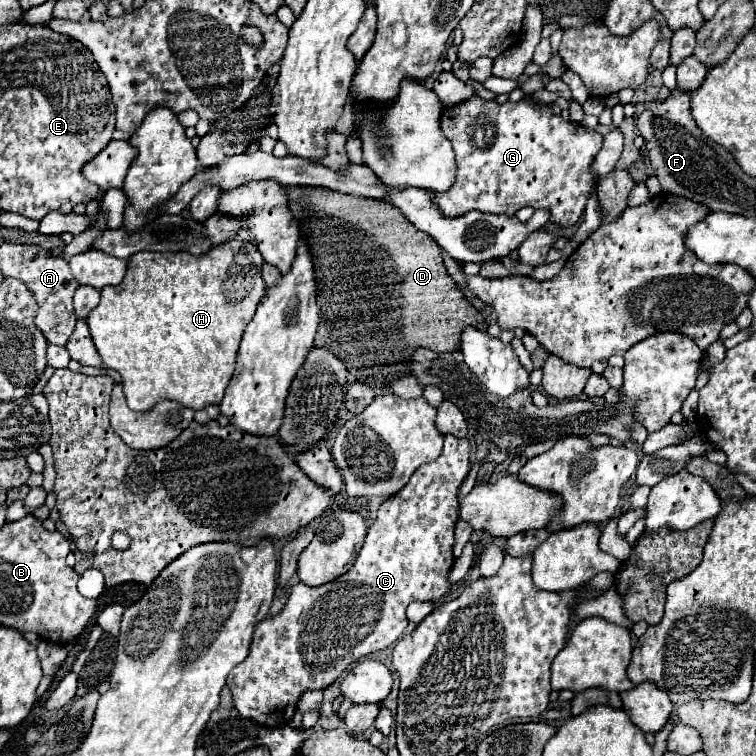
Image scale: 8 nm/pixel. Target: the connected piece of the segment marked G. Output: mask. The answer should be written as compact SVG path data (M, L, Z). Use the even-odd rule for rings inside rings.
M478 94L460 104L446 106L440 116L440 126L444 136L452 142L456 154L456 180L446 192L424 192L446 218L454 218L470 210L514 216L524 206L532 206L534 210L548 208L550 220L560 226L572 226L582 216L588 192L596 182L590 174L590 162L602 146L602 134L552 114L550 106L540 106L532 98L496 104L492 100L482 100Z

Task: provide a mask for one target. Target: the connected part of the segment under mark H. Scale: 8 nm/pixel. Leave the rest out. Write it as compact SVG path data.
M240 236L230 238L200 256L188 252L156 254L142 250L128 260L128 270L120 284L102 288L100 304L88 314L86 322L104 366L120 372L124 396L132 410L146 412L164 398L176 400L192 410L220 404L224 388L234 374L240 336L266 292L262 264L264 258L254 242Z

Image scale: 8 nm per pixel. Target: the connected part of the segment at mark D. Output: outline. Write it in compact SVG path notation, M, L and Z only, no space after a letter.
M292 186L284 188L288 208L298 218L302 240L310 246L310 214L312 210L312 262L316 274L316 292L320 306L320 326L314 346L336 350L348 372L368 386L380 386L408 374L408 360L416 346L430 348L432 352L452 352L460 346L460 332L466 326L478 326L476 308L464 298L448 276L442 250L436 240L422 230L416 230L404 214L390 206L364 196L346 196L328 188Z

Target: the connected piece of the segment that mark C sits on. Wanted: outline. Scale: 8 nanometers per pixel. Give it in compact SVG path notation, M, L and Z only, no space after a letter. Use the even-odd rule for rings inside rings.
M446 434L446 436L444 436L444 450L442 450L442 454L440 454L434 462L430 462L430 464L426 464L426 466L420 466L420 468L412 474L410 482L408 482L398 494L390 496L388 500L384 500L384 502L380 504L378 516L376 516L376 520L372 522L372 528L368 528L364 546L360 548L360 554L358 554L358 558L356 558L356 564L352 566L352 570L350 570L348 574L344 574L344 576L340 576L340 578L336 578L334 582L328 582L328 584L324 584L324 586L304 586L302 582L296 584L296 586L292 586L292 594L290 594L290 598L288 598L286 608L282 610L282 614L278 614L278 616L274 616L274 618L264 618L264 622L260 622L260 624L256 626L256 632L254 632L254 638L252 638L252 646L250 646L248 658L228 674L228 682L226 682L226 684L228 684L228 688L232 690L234 706L236 706L236 710L240 712L240 716L246 716L246 718L250 718L250 720L254 720L254 722L258 722L258 724L262 724L262 726L268 726L268 728L272 728L272 726L282 726L282 724L290 722L290 720L292 720L292 714L294 714L294 710L296 710L296 702L298 702L298 698L300 698L300 694L302 694L304 690L312 690L312 688L324 690L324 688L330 686L352 662L356 662L358 658L362 658L362 656L366 656L366 654L370 654L370 652L384 650L384 648L388 648L390 644L394 644L398 638L402 638L404 630L408 628L406 608L408 608L410 602L416 602L416 600L420 600L420 602L438 602L438 600L450 590L452 584L450 584L448 576L450 576L450 568L452 568L452 564L454 564L452 544L454 544L454 526L456 526L456 520L458 520L458 490L460 490L464 478L468 476L468 472L470 472L470 442L468 442L466 438L452 438L450 434Z

